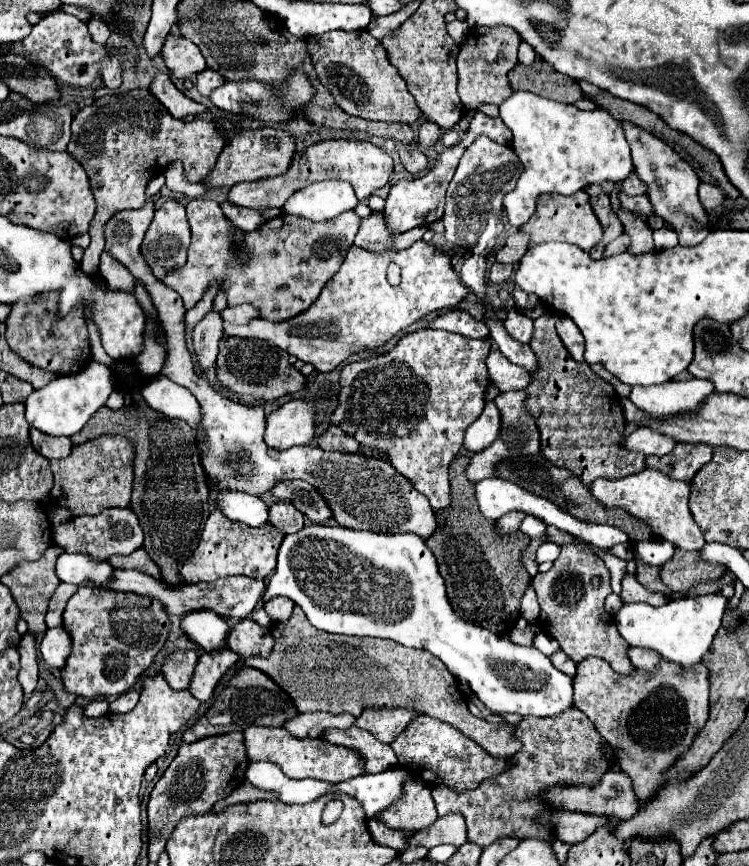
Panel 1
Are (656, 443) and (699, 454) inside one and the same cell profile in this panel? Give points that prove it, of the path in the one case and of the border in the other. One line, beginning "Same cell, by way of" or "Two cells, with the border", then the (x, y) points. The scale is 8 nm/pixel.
Two cells, with the border (646, 456), (668, 455), (677, 446), (677, 443), (680, 442)

